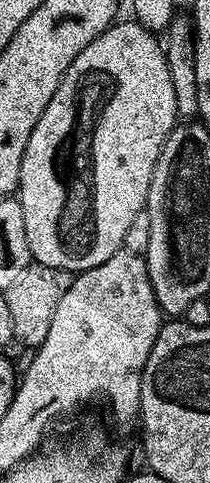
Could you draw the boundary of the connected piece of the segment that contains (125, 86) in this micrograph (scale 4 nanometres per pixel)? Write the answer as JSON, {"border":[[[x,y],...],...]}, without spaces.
{"border":[[[116,21],[104,29],[96,39],[69,65],[61,85],[57,85],[57,93],[45,105],[45,113],[41,113],[41,121],[31,130],[29,145],[25,145],[25,157],[21,157],[21,177],[19,178],[19,190],[17,198],[21,205],[21,213],[25,213],[25,237],[29,241],[29,249],[34,262],[41,265],[49,265],[53,269],[65,269],[72,273],[88,271],[101,261],[109,261],[122,248],[125,241],[125,233],[133,222],[137,213],[145,210],[147,194],[149,193],[149,181],[153,169],[157,165],[157,157],[169,137],[169,133],[177,126],[177,100],[173,98],[173,81],[169,81],[169,65],[167,64],[167,52],[164,44],[157,40],[156,32],[149,31],[140,23],[128,21]]]}

